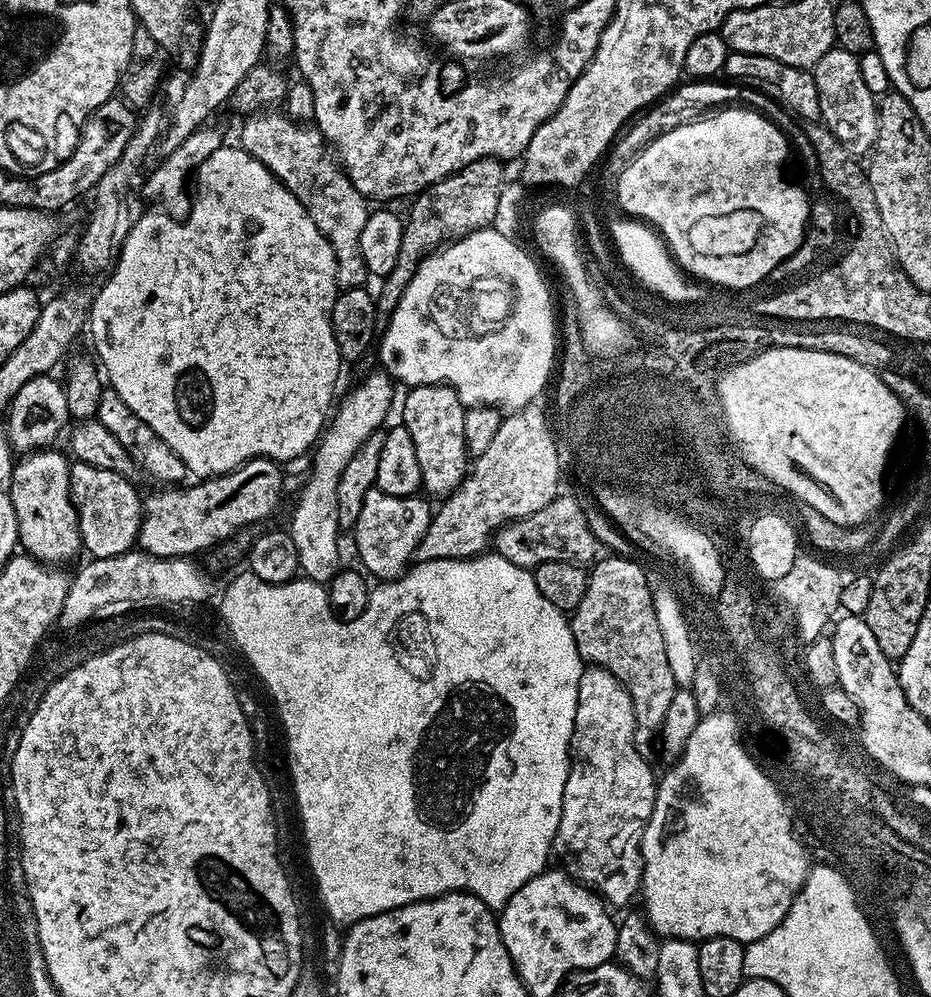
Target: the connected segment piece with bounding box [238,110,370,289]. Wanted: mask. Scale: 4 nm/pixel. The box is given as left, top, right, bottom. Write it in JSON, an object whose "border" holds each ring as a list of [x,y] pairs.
{"border":[[[272,110],[267,114],[252,114],[247,117],[248,120],[240,128],[240,140],[238,140],[239,147],[243,148],[245,152],[249,152],[251,156],[258,162],[262,162],[262,166],[266,166],[271,170],[282,183],[287,186],[290,191],[294,194],[294,198],[298,198],[302,202],[302,206],[308,211],[308,217],[314,222],[314,226],[318,226],[318,230],[324,235],[324,237],[330,242],[330,246],[334,250],[336,255],[336,283],[341,289],[346,288],[363,288],[370,280],[370,273],[368,267],[366,266],[365,259],[362,258],[362,226],[366,226],[366,218],[370,211],[369,201],[357,190],[354,186],[354,182],[350,182],[350,178],[344,173],[343,168],[340,167],[339,163],[334,159],[333,153],[330,151],[323,134],[320,132],[319,128],[315,126],[309,126],[307,128],[304,124],[299,124],[296,120],[291,120],[288,116],[279,116],[279,111]]]}

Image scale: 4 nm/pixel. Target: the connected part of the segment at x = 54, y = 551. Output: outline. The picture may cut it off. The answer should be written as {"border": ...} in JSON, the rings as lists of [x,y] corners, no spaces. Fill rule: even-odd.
{"border":[[[49,446],[27,453],[15,461],[10,498],[14,502],[14,514],[18,518],[19,547],[42,564],[64,566],[67,565],[67,560],[81,555],[82,545],[80,516],[72,505],[70,460],[63,451],[60,453],[55,452],[56,450]]]}

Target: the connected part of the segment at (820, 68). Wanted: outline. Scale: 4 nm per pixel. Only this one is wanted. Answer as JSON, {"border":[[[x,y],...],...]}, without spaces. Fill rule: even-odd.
{"border":[[[834,46],[811,68],[818,86],[820,120],[833,132],[835,138],[853,154],[871,153],[878,134],[878,100],[866,86],[860,69],[860,57]]]}

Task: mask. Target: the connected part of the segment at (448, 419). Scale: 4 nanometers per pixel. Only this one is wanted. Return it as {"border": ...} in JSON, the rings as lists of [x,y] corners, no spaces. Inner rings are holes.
{"border":[[[423,384],[417,388],[409,387],[405,392],[408,393],[404,396],[402,424],[410,430],[410,438],[414,438],[414,450],[418,453],[418,470],[422,470],[423,491],[429,497],[450,496],[470,471],[470,457],[464,433],[466,406],[447,384]]]}

